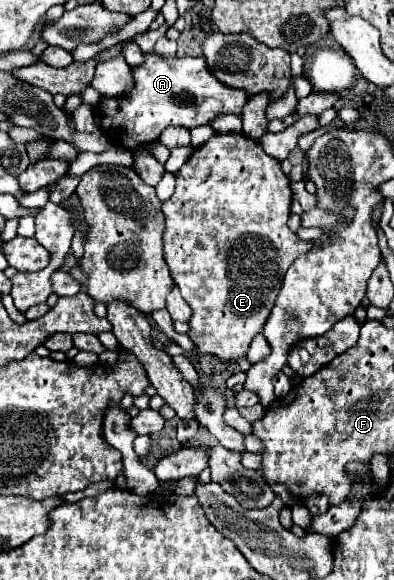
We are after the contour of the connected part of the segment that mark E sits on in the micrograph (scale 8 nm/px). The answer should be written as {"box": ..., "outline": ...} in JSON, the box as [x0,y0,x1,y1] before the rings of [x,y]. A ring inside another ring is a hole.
{"box":[161,133,317,361],"outline":[[[217,133],[205,145],[197,147],[175,175],[175,193],[169,201],[161,203],[167,219],[163,247],[173,281],[193,309],[189,337],[195,341],[199,353],[213,353],[225,361],[239,359],[247,353],[251,339],[261,333],[289,265],[317,243],[301,241],[287,226],[291,212],[289,179],[281,163],[271,159],[263,147],[259,147],[259,141],[247,135]]]}

